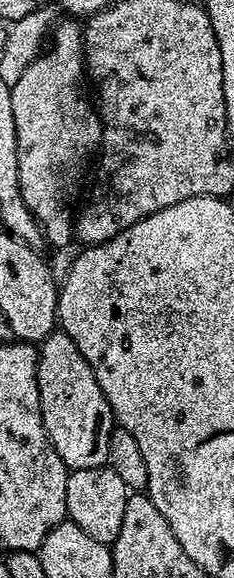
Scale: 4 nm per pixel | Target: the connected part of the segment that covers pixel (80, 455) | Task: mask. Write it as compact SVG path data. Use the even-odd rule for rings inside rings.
M53 330L39 344L36 376L44 428L69 472L105 466L114 426L110 401L106 401L106 393L98 385L94 369L90 369L86 357L78 353L78 345L65 331Z

